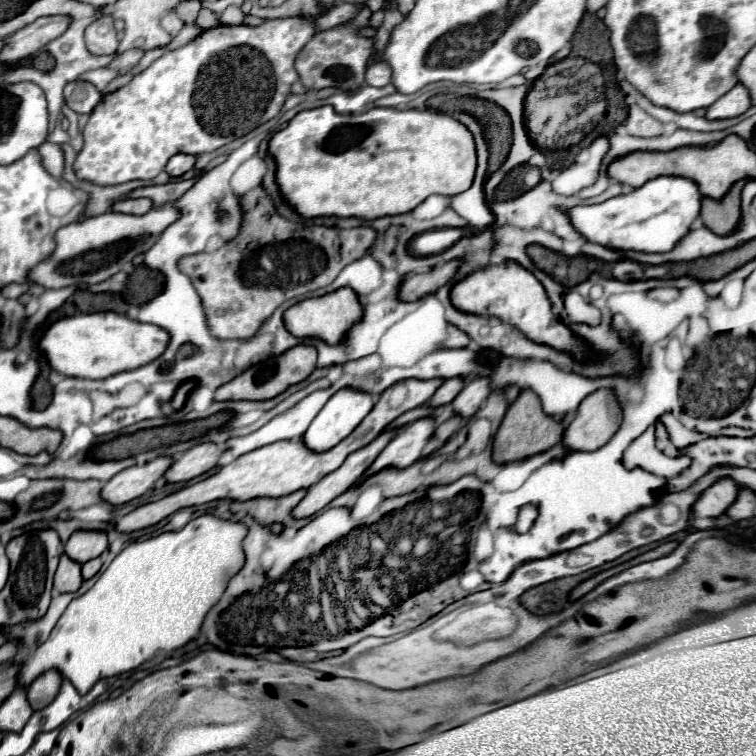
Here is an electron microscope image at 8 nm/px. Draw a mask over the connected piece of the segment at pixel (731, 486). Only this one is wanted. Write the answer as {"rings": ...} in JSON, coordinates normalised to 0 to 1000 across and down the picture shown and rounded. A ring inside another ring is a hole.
{"rings":[[[951,634],[946,642],[933,647],[925,663],[917,668],[917,684],[951,684],[975,660],[978,644],[967,634]]]}

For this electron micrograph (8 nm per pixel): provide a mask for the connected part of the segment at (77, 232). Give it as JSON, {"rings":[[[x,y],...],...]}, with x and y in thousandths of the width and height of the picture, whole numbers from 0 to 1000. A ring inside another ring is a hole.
{"rings":[[[202,274],[192,284],[136,282],[86,298],[73,308],[73,335],[46,351],[38,361],[38,369],[62,382],[134,374],[173,348],[181,335],[200,329],[208,319],[208,311],[213,311],[231,290],[237,290],[237,279],[231,274]]]}

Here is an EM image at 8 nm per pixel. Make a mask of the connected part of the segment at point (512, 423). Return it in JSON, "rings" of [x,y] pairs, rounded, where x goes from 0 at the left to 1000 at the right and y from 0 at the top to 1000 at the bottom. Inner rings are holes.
{"rings":[[[692,515],[687,520],[687,525],[671,541],[671,549],[668,549],[660,567],[679,567],[679,610],[689,610],[689,607],[705,604],[710,599],[718,599],[718,597],[729,594],[731,589],[742,586],[747,562],[737,552],[724,549],[718,544],[713,525],[702,515]]]}

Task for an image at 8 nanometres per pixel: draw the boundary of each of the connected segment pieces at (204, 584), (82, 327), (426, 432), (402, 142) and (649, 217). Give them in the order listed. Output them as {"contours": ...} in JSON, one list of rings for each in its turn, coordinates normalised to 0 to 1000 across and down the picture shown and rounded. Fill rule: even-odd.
{"contours":[[[[274,679],[250,689],[237,702],[218,702],[202,713],[168,721],[134,758],[128,771],[91,798],[65,845],[28,877],[22,896],[25,906],[36,909],[54,890],[75,885],[99,906],[107,919],[112,919],[131,898],[181,885],[210,858],[231,861],[258,845],[263,840],[269,816],[292,792],[303,766],[311,763],[324,747],[321,713],[327,710],[327,702],[329,700],[324,692],[298,689]]],[[[102,414],[73,425],[54,446],[52,462],[70,491],[89,499],[139,501],[144,496],[181,488],[189,480],[205,478],[221,459],[224,443],[208,430],[173,425],[168,417],[139,414]]],[[[570,552],[546,557],[546,560],[536,562],[533,567],[528,567],[522,581],[504,597],[504,602],[483,623],[483,628],[472,636],[472,642],[480,639],[488,628],[493,628],[509,618],[533,620],[533,618],[541,618],[544,612],[549,612],[552,607],[557,607],[557,597],[570,583],[573,573],[575,573],[575,554],[570,554]]],[[[438,139],[393,149],[385,163],[356,187],[356,202],[366,216],[364,239],[374,263],[403,290],[414,287],[475,287],[501,290],[546,279],[567,258],[604,258],[623,247],[628,231],[628,187],[615,165],[597,152],[573,144],[512,144],[496,142],[478,152],[448,152]]],[[[866,234],[835,255],[803,263],[792,271],[755,274],[750,276],[750,287],[761,306],[782,321],[819,332],[882,335],[911,308],[914,295],[925,284],[927,261],[930,258],[914,237]]]]}

